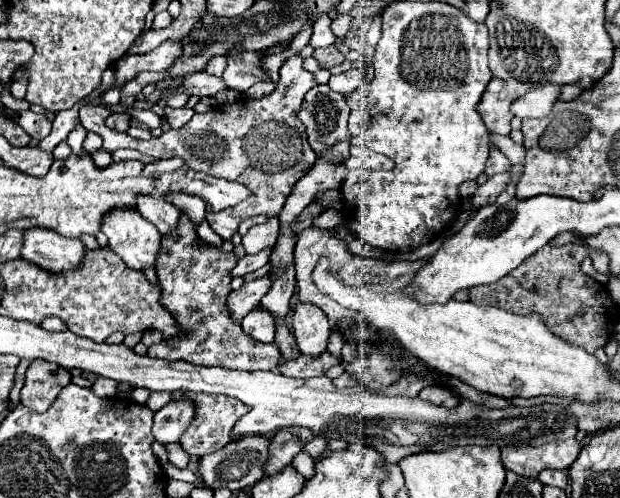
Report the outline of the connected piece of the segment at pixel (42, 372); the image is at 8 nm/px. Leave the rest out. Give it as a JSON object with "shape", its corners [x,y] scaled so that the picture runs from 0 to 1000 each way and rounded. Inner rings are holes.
{"shape":[[[53,725],[40,749],[40,773],[34,781],[34,813],[69,829],[82,817],[95,785],[115,769],[115,753],[108,741],[79,729],[79,725]]]}

